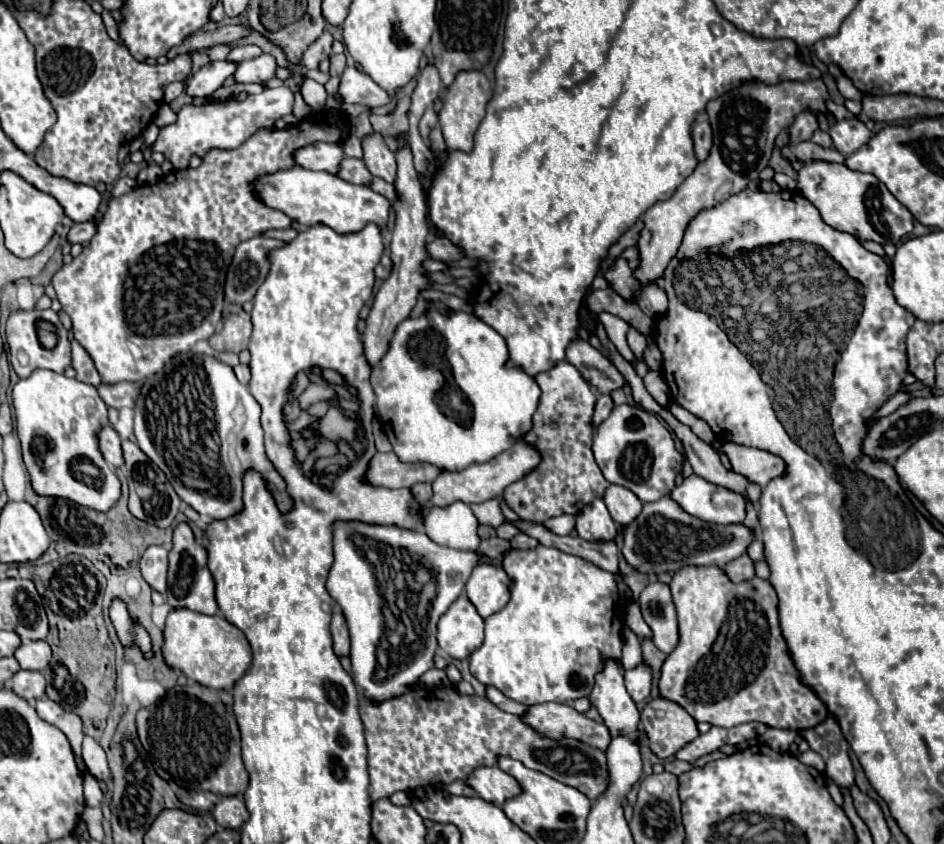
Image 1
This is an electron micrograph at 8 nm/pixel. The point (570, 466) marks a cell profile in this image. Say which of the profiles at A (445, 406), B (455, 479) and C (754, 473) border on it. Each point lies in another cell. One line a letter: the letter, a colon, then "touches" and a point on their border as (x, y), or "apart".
A: touches (536, 407)
B: touches (529, 470)
C: apart

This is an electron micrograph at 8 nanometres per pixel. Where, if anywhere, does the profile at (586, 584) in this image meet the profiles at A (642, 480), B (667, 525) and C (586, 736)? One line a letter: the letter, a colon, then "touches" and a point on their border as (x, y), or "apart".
A: apart
B: apart
C: touches (549, 701)

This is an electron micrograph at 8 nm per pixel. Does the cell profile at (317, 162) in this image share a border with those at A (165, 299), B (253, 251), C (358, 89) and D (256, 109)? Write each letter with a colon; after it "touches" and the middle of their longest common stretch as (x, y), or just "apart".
A: touches (309, 144)
B: apart
C: apart
D: apart

